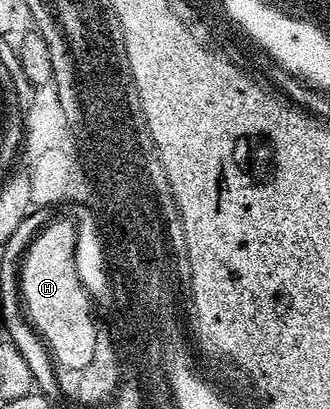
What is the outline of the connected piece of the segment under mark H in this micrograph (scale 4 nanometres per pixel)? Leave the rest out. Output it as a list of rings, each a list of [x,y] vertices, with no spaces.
[[[56,218],[36,235],[21,260],[21,303],[32,327],[51,352],[52,360],[60,368],[68,367],[71,373],[82,370],[79,363],[86,363],[89,343],[94,342],[95,315],[91,312],[92,298],[87,294],[75,268],[75,241],[77,227],[67,219]]]

